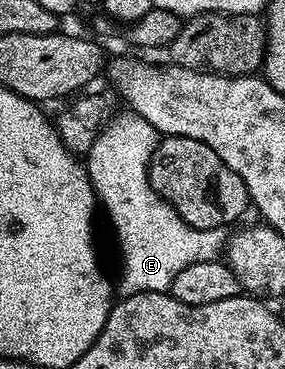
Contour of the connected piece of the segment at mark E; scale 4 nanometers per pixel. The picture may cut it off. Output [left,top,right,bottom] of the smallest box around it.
[87,113,227,296]

